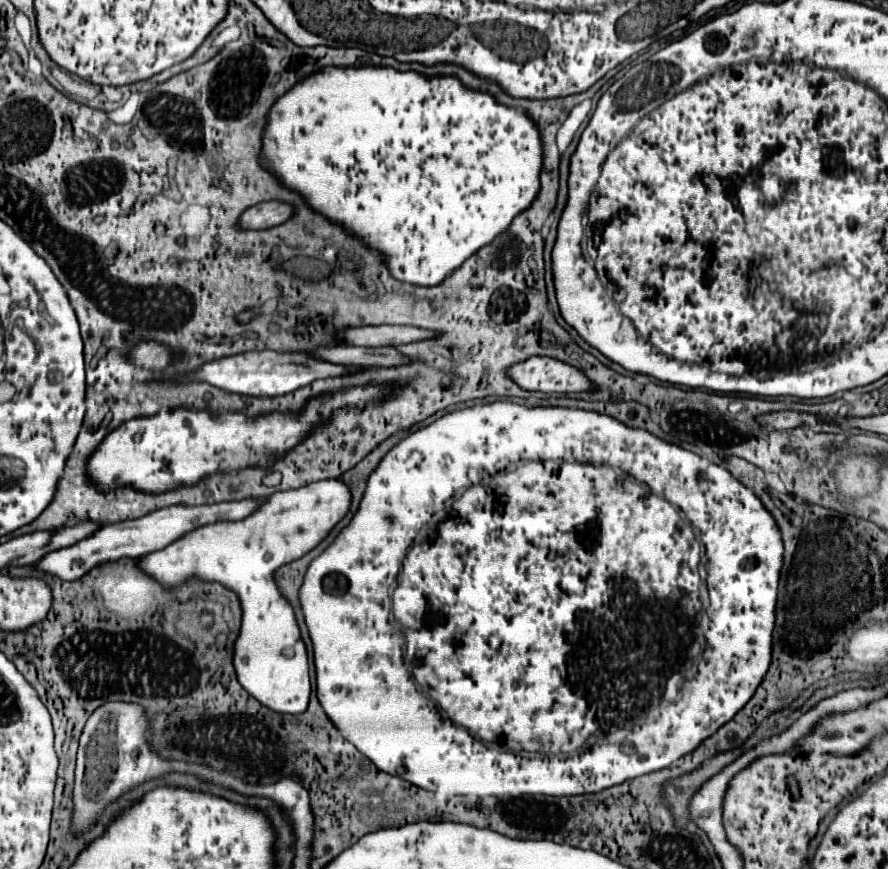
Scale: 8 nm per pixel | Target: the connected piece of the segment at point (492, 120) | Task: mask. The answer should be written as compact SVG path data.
M332 67L306 77L302 83L296 83L294 89L290 89L286 95L282 95L282 99L274 103L264 133L262 163L266 165L266 169L272 169L274 175L282 179L282 183L288 189L294 189L300 195L304 195L304 199L314 209L324 213L328 219L342 223L356 237L362 237L362 241L368 247L384 253L388 257L388 267L396 279L430 287L442 283L456 267L460 267L482 245L492 243L498 233L510 227L512 219L520 211L530 207L530 203L536 199L540 191L538 177L542 167L542 143L540 143L538 127L530 117L526 117L522 111L498 105L494 97L490 97L488 93L470 91L462 87L462 83L456 77L426 79L414 71L400 73L394 71L392 67L358 67L358 69Z

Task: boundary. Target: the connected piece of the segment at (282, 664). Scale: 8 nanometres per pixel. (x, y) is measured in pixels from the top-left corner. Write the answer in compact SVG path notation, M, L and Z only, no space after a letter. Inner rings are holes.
M326 479L316 481L310 485L304 485L300 489L290 491L278 491L274 493L262 507L246 517L244 521L220 521L206 525L202 529L194 529L192 533L184 535L182 539L174 541L162 551L150 553L140 559L140 567L150 573L154 579L158 579L162 585L180 585L190 575L200 577L202 581L216 581L226 585L228 589L236 591L242 603L242 629L236 639L234 647L234 667L240 685L262 705L268 709L274 709L278 713L304 713L308 707L310 697L310 677L308 677L308 655L306 645L300 637L300 629L294 617L292 605L282 597L274 573L278 567L288 565L290 561L296 561L298 557L312 551L320 541L328 537L328 533L344 519L344 515L350 509L352 493L350 487L342 479Z

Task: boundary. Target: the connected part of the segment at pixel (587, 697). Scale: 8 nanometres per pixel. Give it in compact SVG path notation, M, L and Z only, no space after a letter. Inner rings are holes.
M496 401L496 403L474 405L454 413L446 413L444 417L436 419L428 427L410 433L406 439L402 439L394 449L386 453L386 457L380 461L376 471L370 475L364 499L350 525L336 537L336 541L320 557L312 561L312 565L306 571L306 579L300 589L300 601L310 631L310 639L314 643L314 665L318 677L320 705L324 707L324 711L328 713L336 729L342 733L342 737L348 739L362 755L366 755L380 771L398 775L404 781L410 781L412 785L428 791L440 791L448 795L478 795L478 797L598 793L606 787L668 767L676 759L694 751L706 737L710 737L718 727L730 721L750 701L750 697L754 695L756 687L760 685L762 677L770 667L770 651L772 651L772 635L768 629L770 601L774 601L772 603L774 605L772 631L774 631L778 575L782 569L782 559L778 551L780 547L782 547L782 539L774 517L764 509L760 499L750 489L746 489L740 481L736 481L730 473L726 473L724 467L718 467L708 459L700 459L690 451L666 443L650 435L648 431L630 429L624 423L614 421L612 417L600 415L596 411L562 409L562 407L524 407L512 401ZM618 471L632 477L630 483L626 485L628 491L618 481ZM678 509L688 517L690 523ZM700 543L704 545L704 555L708 559L708 579L706 579L710 587L708 611L706 611L706 603L702 601L702 593L700 593L702 581L696 569L696 565L702 559ZM394 581L398 585L390 595ZM390 611L394 611L396 623L406 627L406 633L400 633L394 627L390 619ZM706 613L708 613L708 617L704 619L708 627L708 631L704 633L706 649L696 665L696 677L684 681L680 689L682 697L676 703L666 705L662 709L660 705L662 705L666 679L670 679L670 675L682 667L688 647L700 635L698 619ZM420 621L422 621L422 631L416 631L418 635L414 641L408 637L408 633L414 633L414 629L420 627ZM406 637L408 637L408 649L412 651L410 657L412 673L404 663ZM416 683L424 689L426 695L416 689ZM592 737L596 737L596 741L590 747L600 747L600 743L606 745L608 741L610 743L618 741L618 751L600 751L600 749L586 751L586 745L590 743Z

